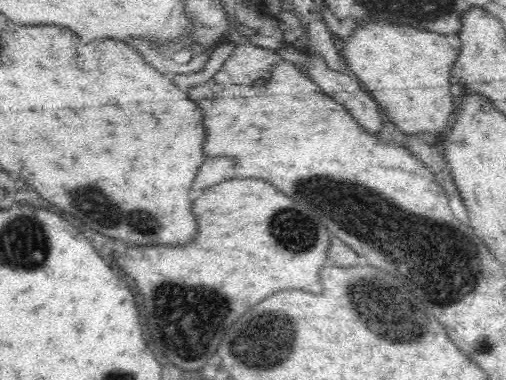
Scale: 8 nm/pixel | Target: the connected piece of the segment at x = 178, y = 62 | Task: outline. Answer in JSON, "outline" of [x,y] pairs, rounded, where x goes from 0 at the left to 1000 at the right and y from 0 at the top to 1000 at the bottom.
{"outline":[[[356,97],[340,113],[324,113],[316,124],[300,124],[291,103],[261,103],[261,124],[269,124],[296,171],[304,171],[316,192],[391,192],[407,176],[415,145],[423,139],[427,121],[411,121],[403,129],[399,116],[383,111],[375,97]]]}

